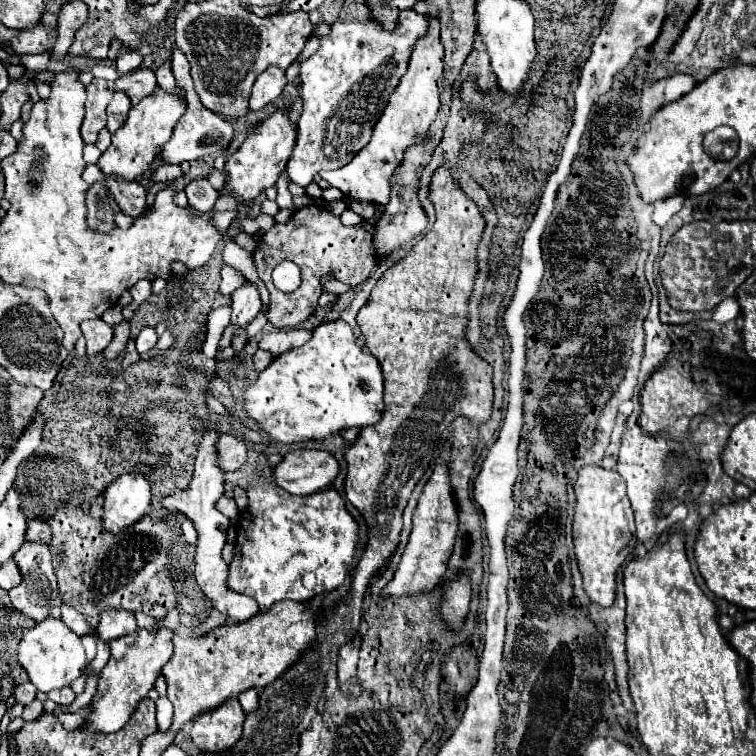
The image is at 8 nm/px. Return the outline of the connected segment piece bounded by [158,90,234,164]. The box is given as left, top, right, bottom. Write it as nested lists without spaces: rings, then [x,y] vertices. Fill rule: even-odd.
[[[194,90],[186,92],[186,98],[188,98],[188,110],[184,114],[184,118],[178,120],[178,124],[174,126],[172,130],[172,138],[168,140],[168,144],[160,146],[160,152],[158,152],[158,158],[164,162],[164,164],[182,164],[182,162],[192,162],[192,160],[200,160],[204,156],[210,156],[210,154],[218,154],[222,152],[232,134],[234,134],[234,128],[230,122],[226,122],[222,116],[206,110],[200,102],[198,102],[198,96]]]

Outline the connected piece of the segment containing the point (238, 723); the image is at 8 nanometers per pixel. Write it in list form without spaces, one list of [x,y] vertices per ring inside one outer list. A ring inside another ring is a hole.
[[[230,698],[228,702],[222,702],[222,706],[202,712],[190,730],[194,746],[202,752],[228,750],[234,742],[238,742],[244,718],[246,714],[238,698]]]

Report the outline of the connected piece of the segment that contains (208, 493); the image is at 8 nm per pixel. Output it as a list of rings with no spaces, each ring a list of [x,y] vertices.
[[[212,422],[212,424],[208,424],[204,428],[200,444],[198,444],[194,476],[192,476],[188,488],[164,496],[162,504],[167,509],[180,510],[196,526],[196,532],[198,532],[198,542],[196,542],[196,580],[198,580],[198,586],[202,588],[202,592],[212,600],[214,608],[222,610],[234,622],[246,622],[254,614],[258,614],[258,602],[254,602],[252,598],[248,598],[244,594],[234,594],[234,592],[226,590],[228,566],[226,566],[226,562],[222,562],[222,556],[220,556],[220,552],[222,552],[222,548],[226,544],[226,530],[230,526],[230,520],[214,508],[216,500],[224,494],[224,470],[220,468],[218,450],[216,450],[218,436],[220,436],[218,422]]]

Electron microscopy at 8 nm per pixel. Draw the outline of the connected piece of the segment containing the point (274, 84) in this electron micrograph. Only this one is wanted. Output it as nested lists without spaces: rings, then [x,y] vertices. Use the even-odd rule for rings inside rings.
[[[278,66],[266,68],[254,82],[254,90],[250,96],[250,108],[260,110],[266,104],[274,102],[282,94],[286,84],[288,84],[288,80],[286,80],[286,72],[282,68],[278,68]]]

